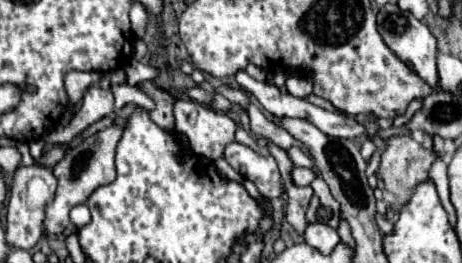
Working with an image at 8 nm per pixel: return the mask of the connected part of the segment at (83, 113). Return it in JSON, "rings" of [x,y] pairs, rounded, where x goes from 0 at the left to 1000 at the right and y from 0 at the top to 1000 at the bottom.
{"rings":[[[193,335],[180,365],[180,395],[141,487],[123,487],[115,525],[102,532],[106,548],[149,548],[167,510],[188,494],[197,471],[214,464],[219,449],[236,441],[249,418],[245,357],[219,335]]]}

